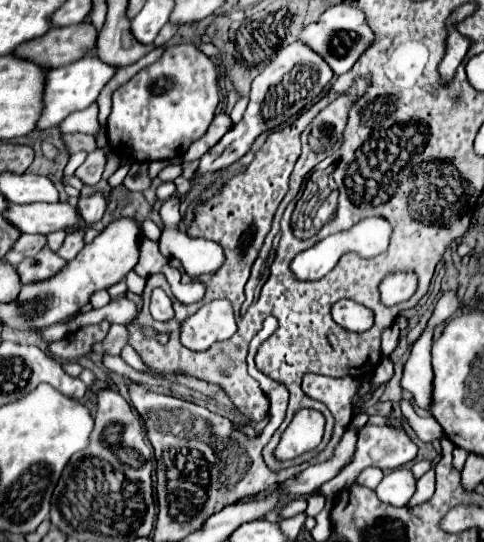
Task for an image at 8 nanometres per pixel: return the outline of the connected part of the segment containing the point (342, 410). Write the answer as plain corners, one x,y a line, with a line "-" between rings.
306,376
302,390
314,398
314,400
322,400
330,412
336,416
336,430
334,436
328,444
328,452
320,454
318,458
312,458
316,462
324,462
334,454
336,444
342,440
344,430
350,426
352,422
352,404
354,398
358,396
358,388
361,382
354,377
346,376
343,378
330,378
330,376

